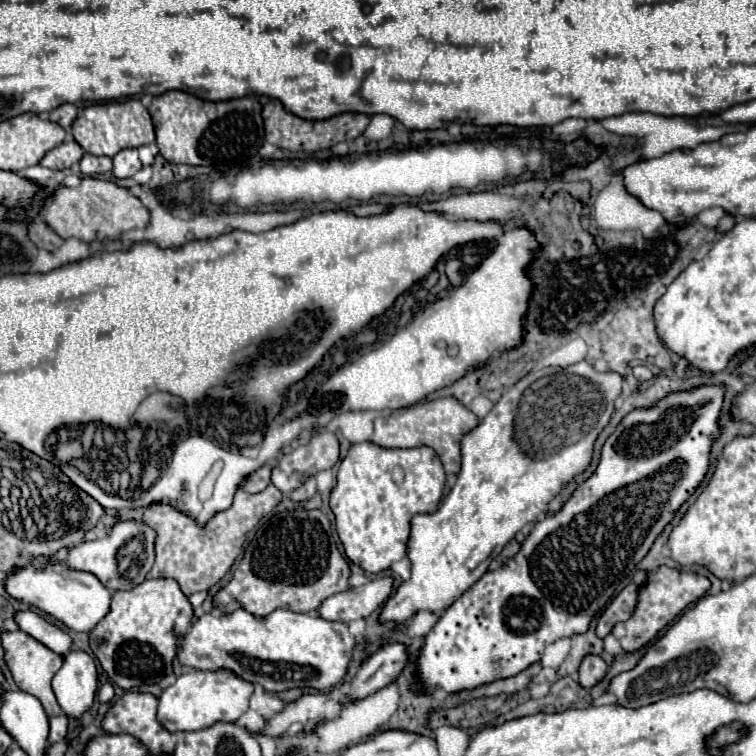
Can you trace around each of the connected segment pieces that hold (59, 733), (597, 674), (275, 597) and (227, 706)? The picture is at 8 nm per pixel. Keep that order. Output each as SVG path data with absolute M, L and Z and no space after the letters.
M60 714L60 716L56 716L56 718L50 718L48 744L54 744L54 742L64 740L66 732L68 732L68 716L66 716L66 714Z
M586 656L580 670L578 670L580 686L590 690L592 686L596 686L606 676L606 670L608 670L608 666L600 656Z
M320 510L274 512L260 520L256 532L234 578L214 596L214 608L222 614L244 608L254 616L268 616L278 608L292 608L296 602L298 612L314 612L324 598L350 588L350 566L330 540L330 520Z
M188 670L172 686L168 686L158 700L158 722L168 732L192 732L214 726L216 722L234 722L248 710L248 700L254 684L226 672Z

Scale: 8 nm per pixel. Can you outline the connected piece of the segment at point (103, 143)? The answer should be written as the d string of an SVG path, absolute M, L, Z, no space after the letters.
M138 98L94 104L84 108L74 120L72 132L76 142L84 148L84 152L94 156L110 156L110 158L124 148L138 148L138 146L154 142L152 118Z

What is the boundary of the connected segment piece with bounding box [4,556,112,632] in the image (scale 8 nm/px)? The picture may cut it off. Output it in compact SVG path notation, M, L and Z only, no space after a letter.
M46 556L36 558L30 566L14 570L4 582L4 586L10 596L26 604L38 606L40 610L54 616L56 620L64 622L74 632L92 632L96 624L108 614L112 600L106 586L94 574L70 570L64 562L50 564Z

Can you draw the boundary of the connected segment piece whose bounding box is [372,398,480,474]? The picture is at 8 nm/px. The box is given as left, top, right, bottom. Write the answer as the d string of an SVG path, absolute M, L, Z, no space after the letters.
M438 398L438 400L414 404L398 416L376 418L372 442L384 448L430 446L440 456L446 474L458 474L460 472L460 440L464 434L476 428L478 422L480 422L478 416L466 410L456 398Z

